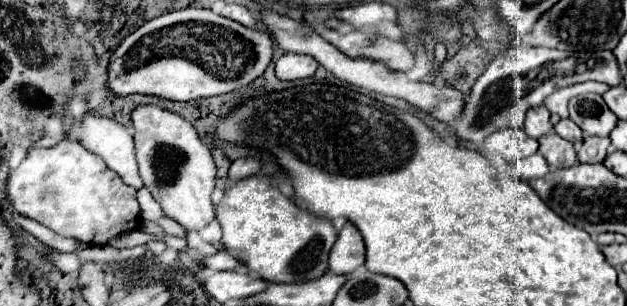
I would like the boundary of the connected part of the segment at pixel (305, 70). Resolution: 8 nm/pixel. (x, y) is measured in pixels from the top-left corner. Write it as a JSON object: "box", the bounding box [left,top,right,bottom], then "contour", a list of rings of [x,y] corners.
{"box":[275,54,317,80],"contour":[[[283,54],[275,62],[275,72],[279,80],[303,80],[313,76],[317,70],[317,60],[305,54]]]}

